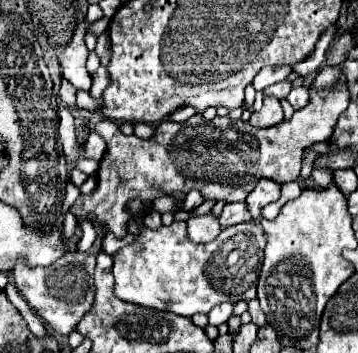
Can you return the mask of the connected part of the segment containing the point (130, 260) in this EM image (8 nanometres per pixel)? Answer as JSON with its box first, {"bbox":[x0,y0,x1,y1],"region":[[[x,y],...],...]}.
{"bbox":[114,221,264,317],"region":[[[174,221],[170,227],[160,227],[156,231],[144,227],[136,243],[114,255],[114,295],[126,303],[170,311],[182,317],[208,313],[214,305],[226,301],[248,301],[256,297],[264,245],[262,229],[254,221],[222,229],[218,239],[206,245],[192,245],[186,235],[186,223],[182,221]]]}

